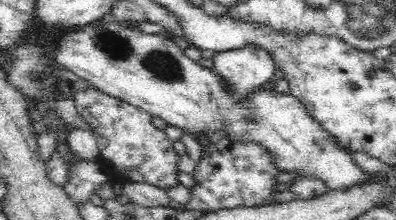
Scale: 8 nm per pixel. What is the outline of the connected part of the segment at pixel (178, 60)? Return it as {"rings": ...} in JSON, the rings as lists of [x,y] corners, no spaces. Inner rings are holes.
{"rings":[[[97,21],[71,31],[61,37],[56,44],[57,62],[76,74],[82,81],[80,84],[101,90],[110,96],[121,98],[131,105],[146,111],[153,117],[164,119],[168,125],[179,127],[194,137],[205,128],[217,128],[231,134],[231,138],[257,140],[267,150],[271,150],[277,158],[277,164],[284,173],[297,173],[299,177],[317,176],[325,180],[328,188],[342,188],[362,182],[369,173],[361,170],[347,149],[336,145],[336,141],[322,131],[321,126],[305,111],[305,108],[290,93],[275,93],[273,90],[259,89],[249,101],[238,105],[230,99],[228,91],[220,84],[220,79],[209,68],[184,55],[184,44],[169,37],[165,33],[144,34],[139,30],[125,28],[121,22]]]}

